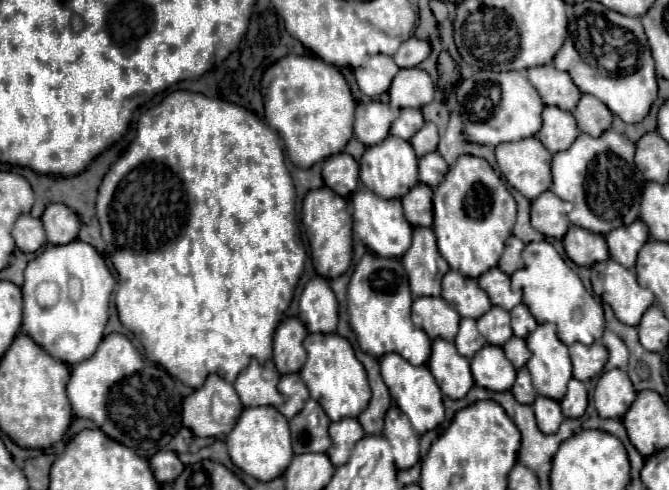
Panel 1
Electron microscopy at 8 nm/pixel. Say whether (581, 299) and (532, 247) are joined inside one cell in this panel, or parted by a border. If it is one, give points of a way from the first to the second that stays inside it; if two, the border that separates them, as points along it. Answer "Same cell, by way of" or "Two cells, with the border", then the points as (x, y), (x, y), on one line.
Same cell, by way of (545, 251)

